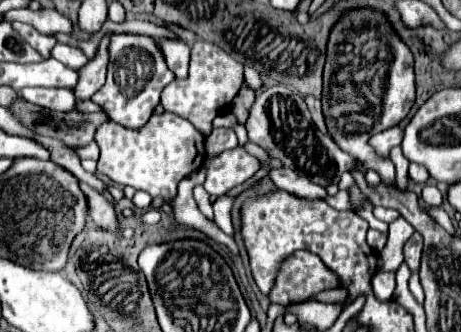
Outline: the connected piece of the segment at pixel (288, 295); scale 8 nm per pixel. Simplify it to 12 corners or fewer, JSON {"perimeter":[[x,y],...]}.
{"perimeter":[[311,251],[281,261],[273,303],[303,303],[337,289],[337,275]]}

